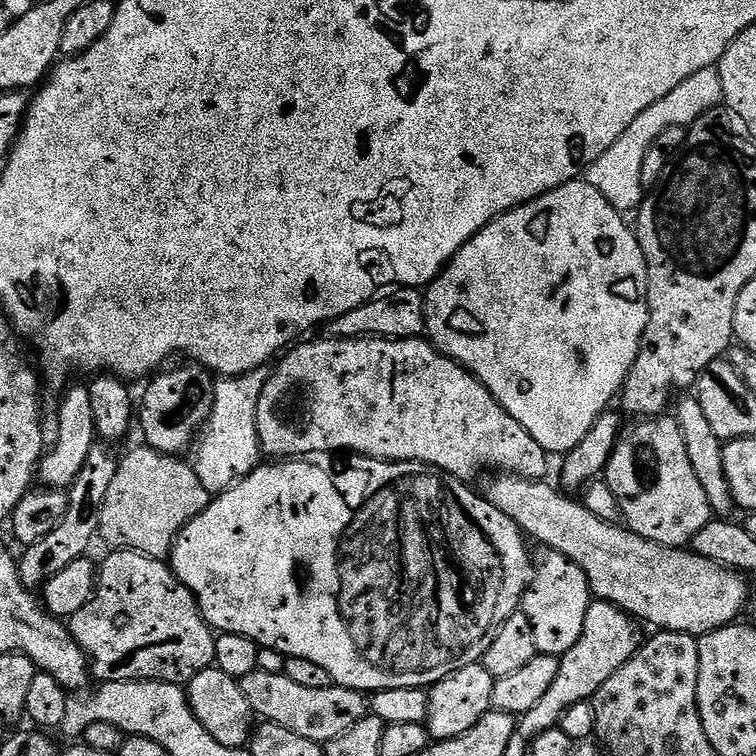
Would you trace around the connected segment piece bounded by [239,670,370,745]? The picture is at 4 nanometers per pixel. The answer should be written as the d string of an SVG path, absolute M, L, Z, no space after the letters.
M259 670L246 674L239 684L249 699L253 713L261 721L286 726L286 730L294 730L294 734L302 734L302 738L310 738L322 745L338 738L338 734L346 734L350 726L362 722L362 718L370 712L369 697L353 688L329 686L310 690L310 686L302 686L283 674Z

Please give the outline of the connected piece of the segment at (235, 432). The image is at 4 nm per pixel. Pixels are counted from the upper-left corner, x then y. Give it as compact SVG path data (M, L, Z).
M264 365L244 375L219 377L215 384L214 406L197 436L192 465L210 496L217 496L248 476L262 462L257 434L257 406L271 367Z

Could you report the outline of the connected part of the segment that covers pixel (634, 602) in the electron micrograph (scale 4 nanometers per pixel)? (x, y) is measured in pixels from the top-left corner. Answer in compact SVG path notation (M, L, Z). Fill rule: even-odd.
M511 474L497 477L497 480L489 482L486 498L495 508L502 510L506 518L513 520L525 537L536 539L538 543L545 544L545 549L562 554L577 564L582 574L586 574L588 587L595 599L617 604L623 612L635 616L637 621L645 625L653 624L653 629L681 632L697 638L705 636L707 632L726 628L741 619L740 611L748 604L748 584L744 581L747 579L733 568L718 566L691 550L650 542L619 523L602 522L602 518L594 518L594 514L590 514L590 510L579 499L565 494L559 487L551 488L544 484L548 482L543 479L526 480L523 476Z

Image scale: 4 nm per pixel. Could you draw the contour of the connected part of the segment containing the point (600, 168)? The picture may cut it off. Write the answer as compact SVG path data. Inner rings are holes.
M719 67L698 70L698 74L690 74L690 78L682 82L682 86L670 90L666 98L658 98L658 102L654 102L650 110L642 110L642 114L638 114L638 118L634 118L634 122L626 126L626 134L622 134L622 138L618 138L618 142L614 142L614 146L610 146L606 154L602 154L602 158L598 158L588 167L588 184L594 186L594 190L598 190L598 194L602 194L602 198L606 198L606 202L610 202L610 206L614 206L620 213L635 213L642 203L640 171L642 158L646 158L646 150L650 150L653 144L659 141L662 130L687 129L711 108L721 107L723 99Z

